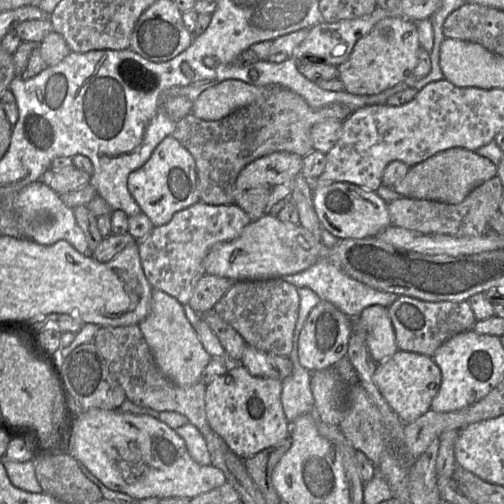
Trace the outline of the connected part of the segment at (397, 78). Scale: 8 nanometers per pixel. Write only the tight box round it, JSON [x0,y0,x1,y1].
[337,17,420,95]

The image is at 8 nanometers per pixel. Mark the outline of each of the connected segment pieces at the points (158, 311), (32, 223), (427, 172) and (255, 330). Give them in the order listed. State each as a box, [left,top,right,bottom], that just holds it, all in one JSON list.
[[138,289,212,387],[11,180,89,254],[391,147,497,204],[212,279,299,357]]

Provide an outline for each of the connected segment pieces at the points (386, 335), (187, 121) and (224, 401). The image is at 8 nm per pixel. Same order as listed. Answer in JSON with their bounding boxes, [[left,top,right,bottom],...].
[[354,306,398,363],[171,86,354,205],[206,364,291,460]]

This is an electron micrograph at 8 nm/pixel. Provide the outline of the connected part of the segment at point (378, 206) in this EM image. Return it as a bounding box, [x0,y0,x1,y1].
[312,182,391,240]

